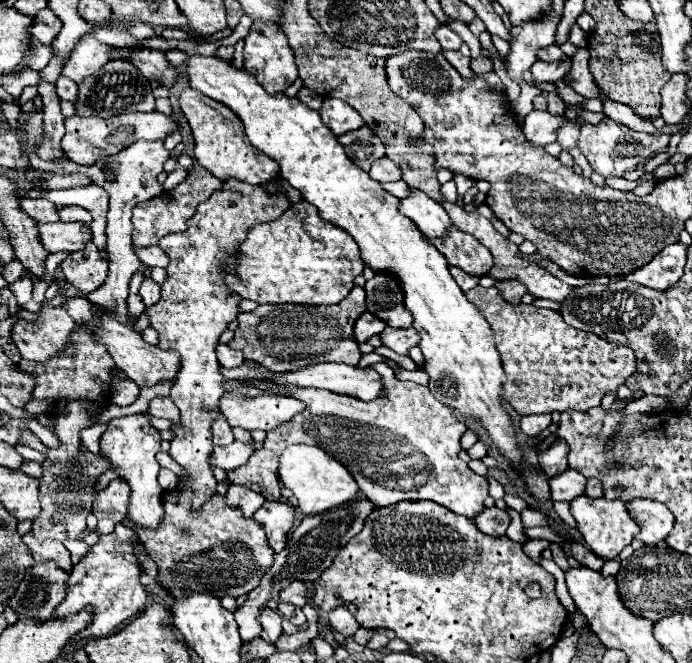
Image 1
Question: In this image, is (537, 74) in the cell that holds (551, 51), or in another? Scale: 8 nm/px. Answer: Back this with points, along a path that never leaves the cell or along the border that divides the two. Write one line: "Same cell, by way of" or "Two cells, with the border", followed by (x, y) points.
Two cells, with the border (539, 59), (552, 63), (561, 62), (563, 57), (565, 57)

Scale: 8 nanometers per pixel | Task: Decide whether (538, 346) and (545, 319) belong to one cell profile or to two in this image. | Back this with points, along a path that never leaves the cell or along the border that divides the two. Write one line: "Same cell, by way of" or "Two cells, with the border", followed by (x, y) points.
Same cell, by way of (547, 334)

